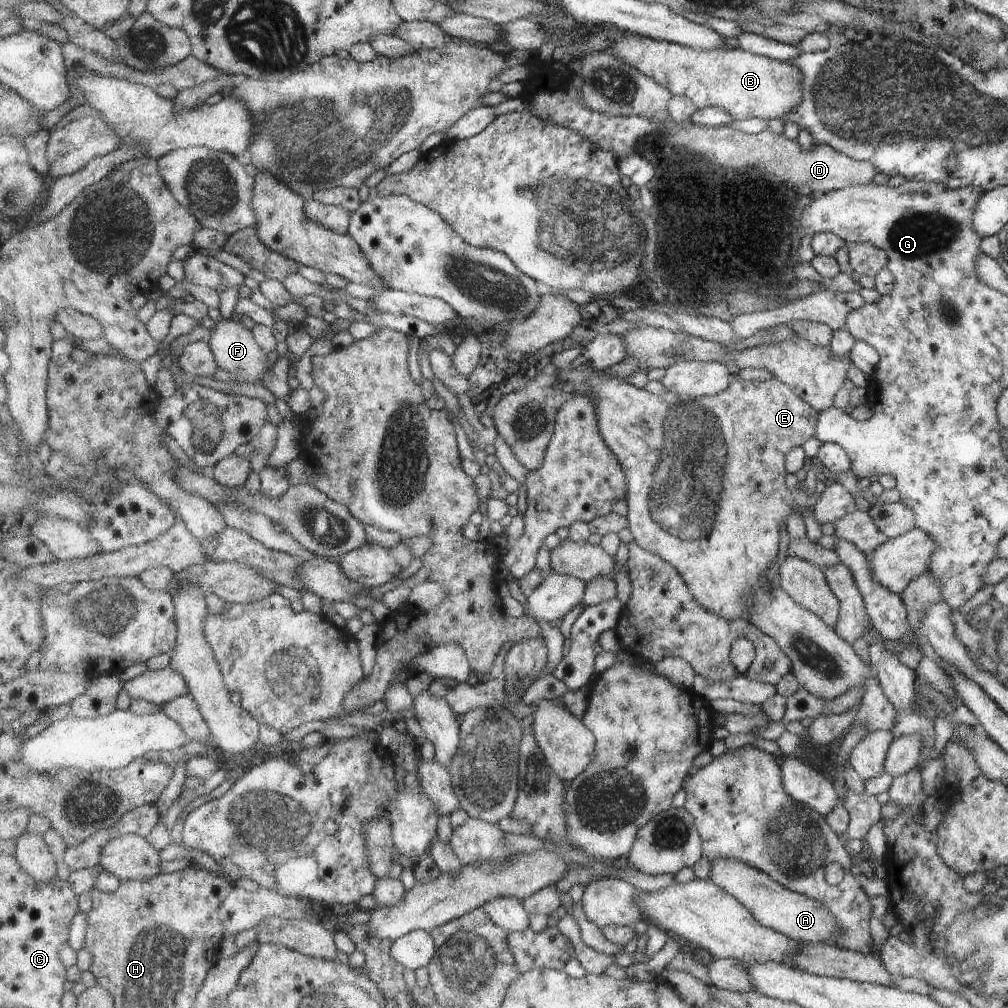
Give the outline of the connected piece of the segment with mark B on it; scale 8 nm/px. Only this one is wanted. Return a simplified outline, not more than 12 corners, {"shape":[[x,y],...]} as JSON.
{"shape":[[624,30],[608,52],[697,109],[782,118],[796,66]]}

